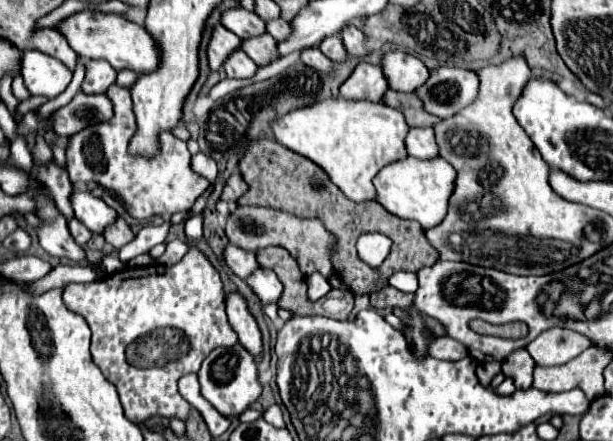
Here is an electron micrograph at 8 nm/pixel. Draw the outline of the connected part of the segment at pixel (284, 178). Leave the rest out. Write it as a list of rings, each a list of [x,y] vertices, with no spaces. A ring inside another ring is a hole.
[[[274,140],[252,142],[252,146],[248,146],[248,152],[240,162],[240,172],[250,186],[250,192],[240,198],[240,204],[268,206],[274,210],[296,214],[298,218],[320,218],[324,226],[332,234],[336,234],[338,250],[334,254],[334,270],[354,294],[378,292],[384,286],[388,286],[388,278],[394,272],[418,272],[420,268],[432,266],[440,260],[440,252],[428,242],[424,230],[416,222],[390,214],[378,202],[356,204],[348,200],[318,164],[310,162],[310,158],[296,154]],[[364,232],[382,232],[394,242],[392,252],[380,268],[372,268],[362,260],[356,260],[356,240]]]

